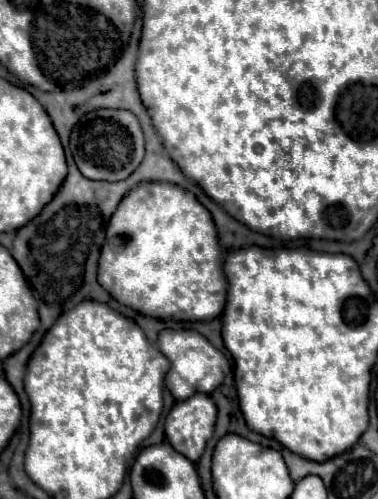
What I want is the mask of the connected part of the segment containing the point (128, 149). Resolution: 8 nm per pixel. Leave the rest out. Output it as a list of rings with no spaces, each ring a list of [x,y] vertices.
[[[100,108],[84,114],[72,132],[72,156],[88,180],[126,180],[144,158],[144,134],[138,118],[128,110]]]

